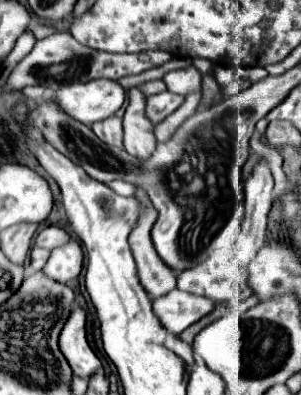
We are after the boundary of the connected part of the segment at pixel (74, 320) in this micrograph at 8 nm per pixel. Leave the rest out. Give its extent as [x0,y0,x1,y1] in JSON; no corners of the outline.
[60,307,102,379]

